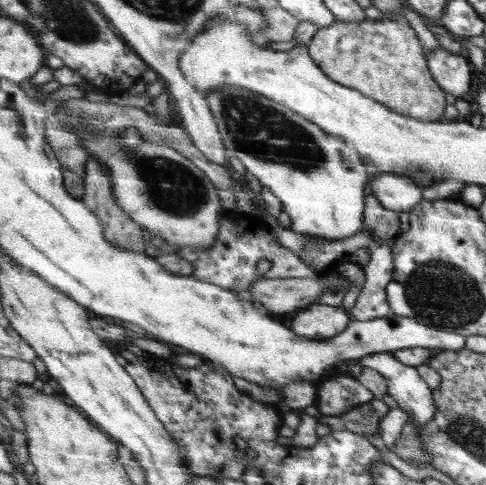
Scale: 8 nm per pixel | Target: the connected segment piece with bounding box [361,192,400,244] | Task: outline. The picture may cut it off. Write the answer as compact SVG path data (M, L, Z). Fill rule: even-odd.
M369 192L364 201L363 230L372 230L373 240L381 244L387 238L396 238L400 232L400 222L396 212L387 210L379 200Z

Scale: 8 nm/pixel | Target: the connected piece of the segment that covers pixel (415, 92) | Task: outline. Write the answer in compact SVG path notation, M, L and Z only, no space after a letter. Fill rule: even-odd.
M384 13L380 20L365 17L362 22L342 22L320 28L307 46L308 52L332 80L358 89L380 104L404 116L421 121L440 121L446 106L446 94L426 66L418 36L406 19Z

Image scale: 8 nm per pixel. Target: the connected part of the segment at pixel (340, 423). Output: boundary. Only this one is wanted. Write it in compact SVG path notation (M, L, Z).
M374 398L341 415L325 415L318 419L318 424L324 424L334 432L346 430L366 437L367 434L378 433L380 421L389 410L384 401Z

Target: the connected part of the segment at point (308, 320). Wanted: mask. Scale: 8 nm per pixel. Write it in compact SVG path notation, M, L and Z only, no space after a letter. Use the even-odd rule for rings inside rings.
M314 302L294 317L292 328L300 336L320 341L346 330L351 321L350 313L344 308Z

